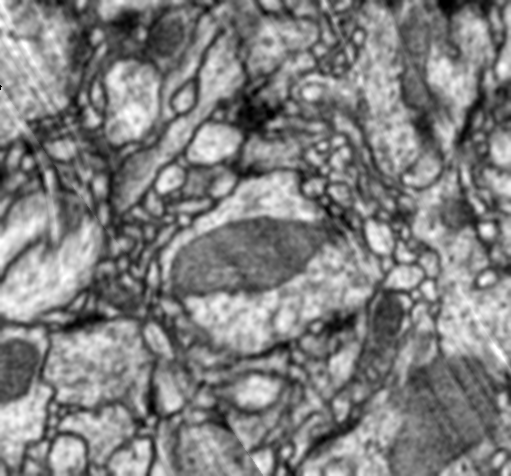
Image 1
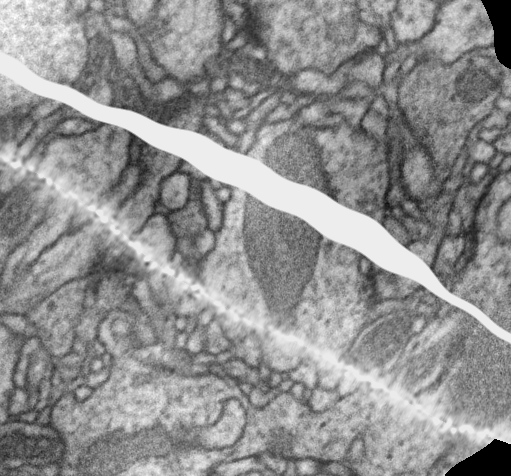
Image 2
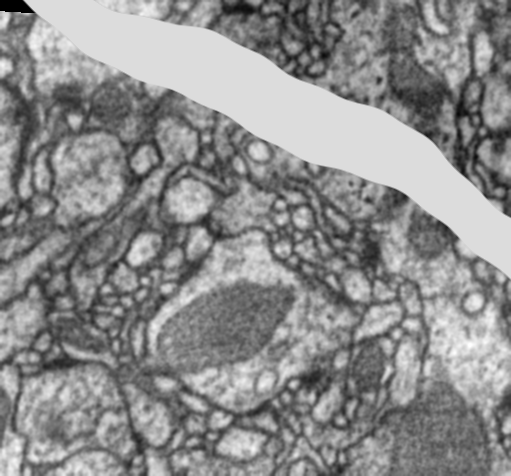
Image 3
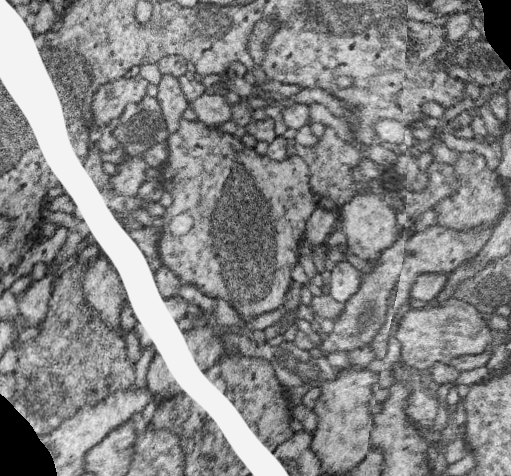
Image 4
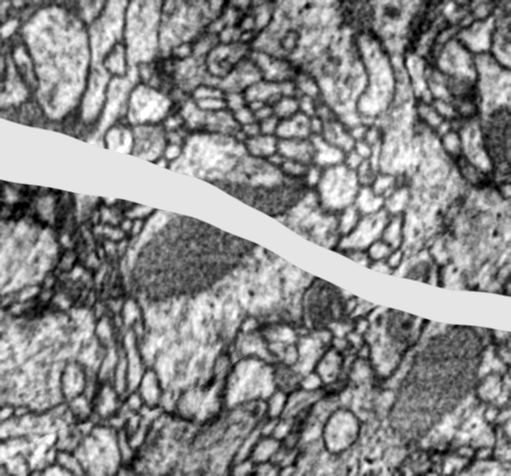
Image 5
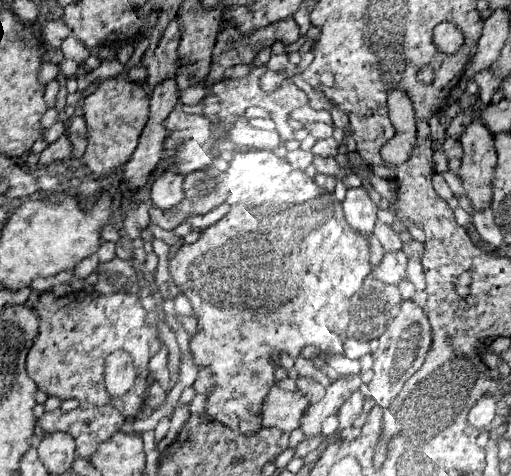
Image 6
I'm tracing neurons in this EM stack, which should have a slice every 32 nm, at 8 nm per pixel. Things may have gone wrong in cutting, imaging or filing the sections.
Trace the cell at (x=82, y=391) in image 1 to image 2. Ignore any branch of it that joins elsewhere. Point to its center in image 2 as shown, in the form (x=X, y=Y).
(x=299, y=3)

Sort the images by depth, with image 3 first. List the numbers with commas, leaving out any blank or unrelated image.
3, 4, 1, 2, 5, 6

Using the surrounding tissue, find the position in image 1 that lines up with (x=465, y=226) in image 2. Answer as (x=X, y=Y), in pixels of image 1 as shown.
(x=328, y=427)

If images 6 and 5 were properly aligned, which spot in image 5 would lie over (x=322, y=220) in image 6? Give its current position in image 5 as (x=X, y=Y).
(x=289, y=204)

